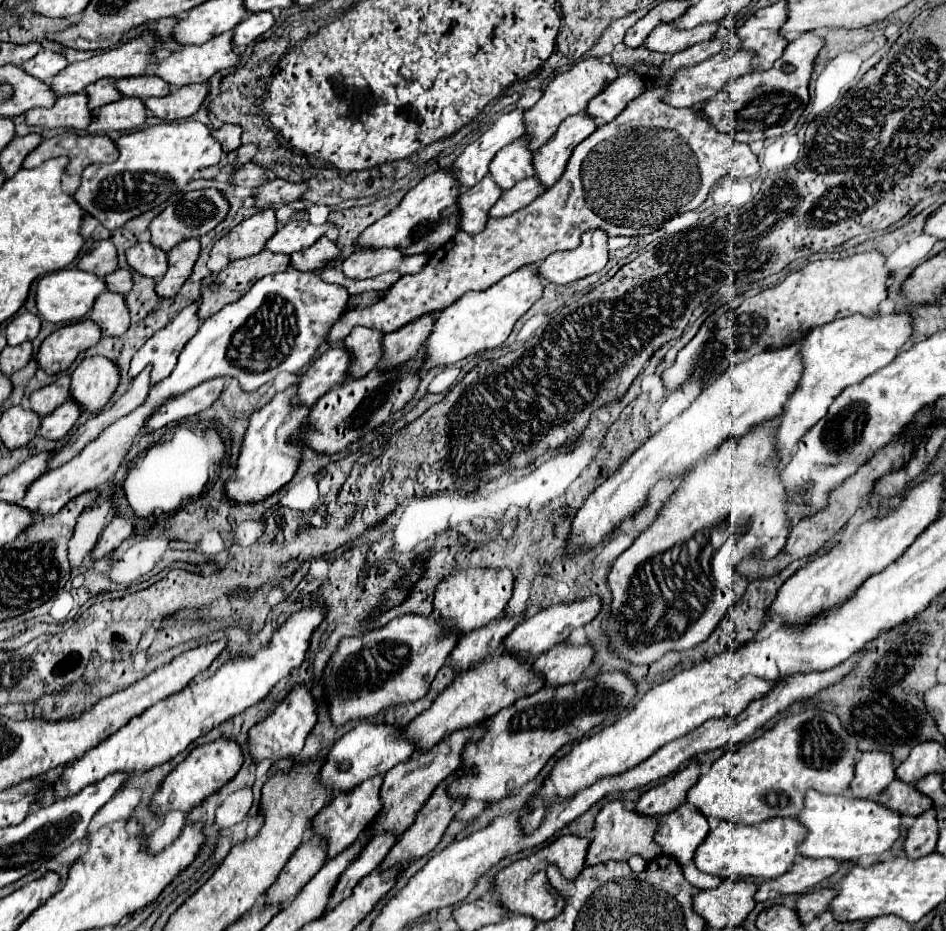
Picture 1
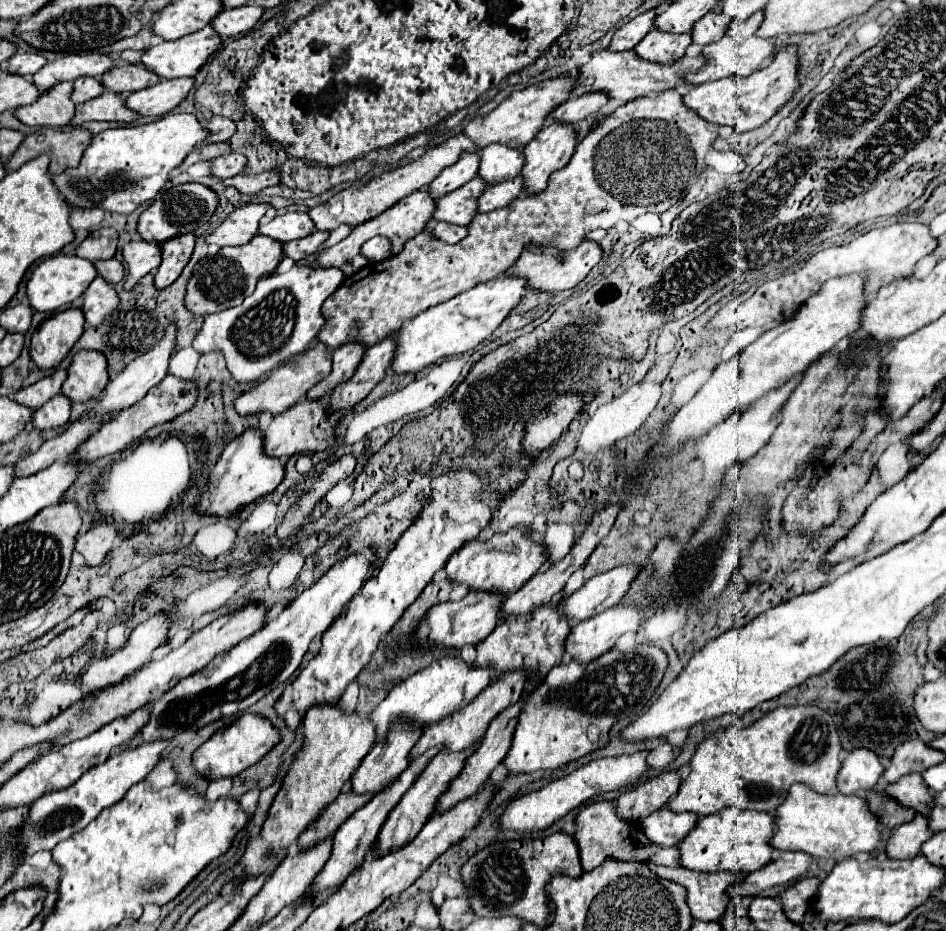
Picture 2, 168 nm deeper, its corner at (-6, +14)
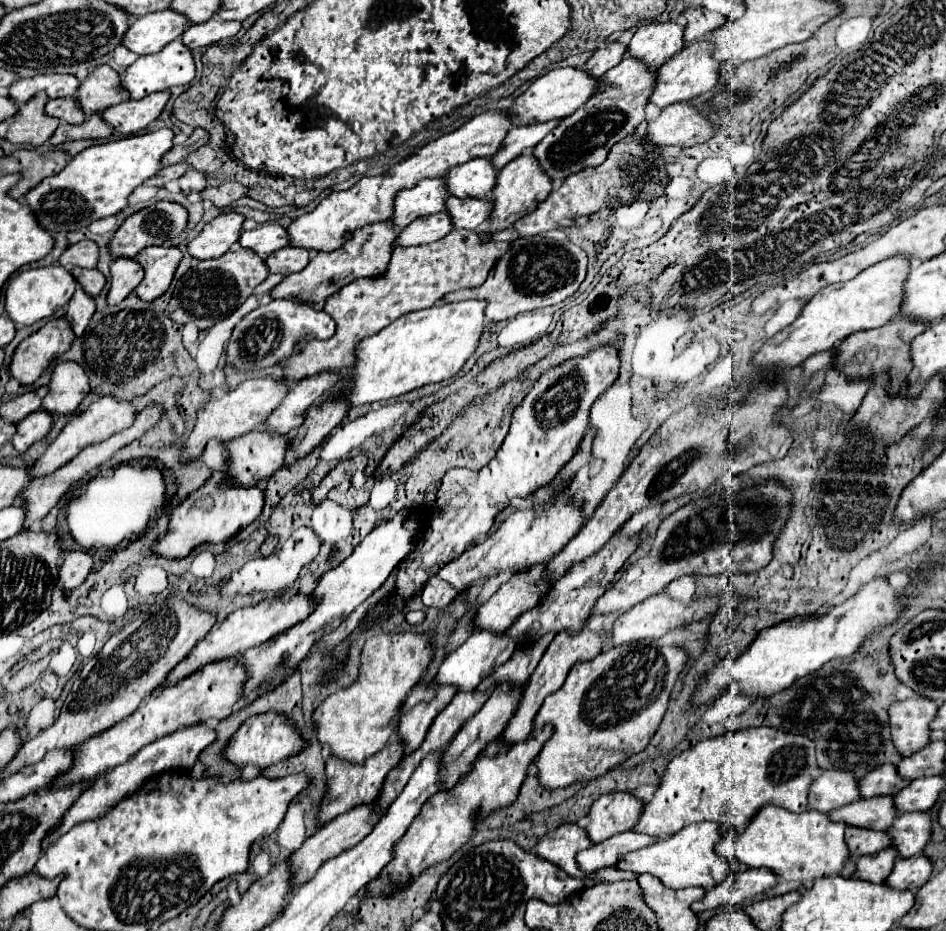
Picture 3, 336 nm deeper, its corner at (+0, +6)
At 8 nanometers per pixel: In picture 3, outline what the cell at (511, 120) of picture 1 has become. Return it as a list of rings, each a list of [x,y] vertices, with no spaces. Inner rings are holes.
[[[445,178],[421,180],[411,190],[401,190],[395,196],[393,222],[401,230],[415,218],[437,214],[445,210],[445,200],[449,200],[449,190],[445,188]]]

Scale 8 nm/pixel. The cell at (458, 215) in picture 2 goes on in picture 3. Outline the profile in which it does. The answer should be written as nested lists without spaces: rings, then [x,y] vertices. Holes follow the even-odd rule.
[[[439,212],[431,216],[421,216],[413,220],[409,226],[401,230],[395,244],[401,246],[417,246],[417,244],[429,244],[435,240],[441,240],[453,230],[453,220],[449,220],[449,212]]]

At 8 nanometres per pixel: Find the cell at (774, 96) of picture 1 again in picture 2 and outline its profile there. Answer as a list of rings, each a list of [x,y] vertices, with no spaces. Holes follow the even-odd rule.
[[[787,46],[783,52],[777,54],[777,58],[767,68],[757,70],[747,78],[723,78],[723,80],[693,86],[685,94],[683,104],[711,124],[733,126],[737,132],[747,132],[747,130],[759,128],[785,102],[789,102],[793,92],[799,88],[799,80],[795,76],[797,64],[799,62],[795,56],[795,46]]]

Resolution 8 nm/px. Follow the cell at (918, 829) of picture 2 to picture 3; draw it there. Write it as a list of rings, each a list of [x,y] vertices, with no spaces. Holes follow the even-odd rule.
[[[889,846],[883,848],[877,854],[869,854],[869,856],[861,856],[857,862],[857,872],[855,876],[861,880],[871,880],[871,882],[885,882],[889,872],[893,870],[895,860],[899,858],[897,848]]]

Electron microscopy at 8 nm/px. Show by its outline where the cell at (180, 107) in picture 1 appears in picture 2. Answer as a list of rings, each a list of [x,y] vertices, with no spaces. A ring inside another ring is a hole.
[[[193,78],[163,80],[151,88],[127,94],[127,108],[141,116],[165,116],[193,88]]]

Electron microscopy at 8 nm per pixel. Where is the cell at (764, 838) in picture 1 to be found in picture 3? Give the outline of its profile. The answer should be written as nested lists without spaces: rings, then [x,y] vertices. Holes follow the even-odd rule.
[[[697,822],[689,824],[687,828],[679,830],[677,834],[669,836],[667,840],[659,840],[647,848],[639,848],[637,852],[625,854],[617,868],[621,870],[633,870],[637,874],[653,874],[657,876],[667,888],[689,888],[689,886],[701,886],[701,888],[715,888],[725,880],[725,876],[737,874],[737,864],[725,856],[717,856],[717,840],[721,840],[723,834],[727,834],[727,828],[721,828],[721,824],[713,822]]]

